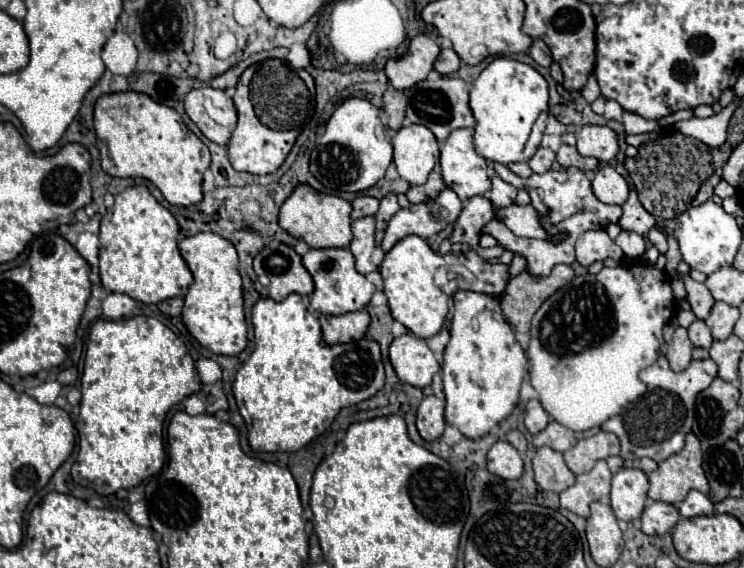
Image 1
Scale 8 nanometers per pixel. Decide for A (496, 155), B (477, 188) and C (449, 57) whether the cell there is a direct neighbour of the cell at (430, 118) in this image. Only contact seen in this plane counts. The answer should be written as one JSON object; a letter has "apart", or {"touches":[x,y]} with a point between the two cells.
{"A":{"touches":[471,108]},"B":{"touches":[453,130]},"C":{"touches":[443,75]}}

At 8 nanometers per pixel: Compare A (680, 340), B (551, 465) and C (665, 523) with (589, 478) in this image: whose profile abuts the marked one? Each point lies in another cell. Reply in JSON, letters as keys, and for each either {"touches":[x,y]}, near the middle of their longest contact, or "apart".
{"A":"apart","B":{"touches":[569,486]},"C":"apart"}

